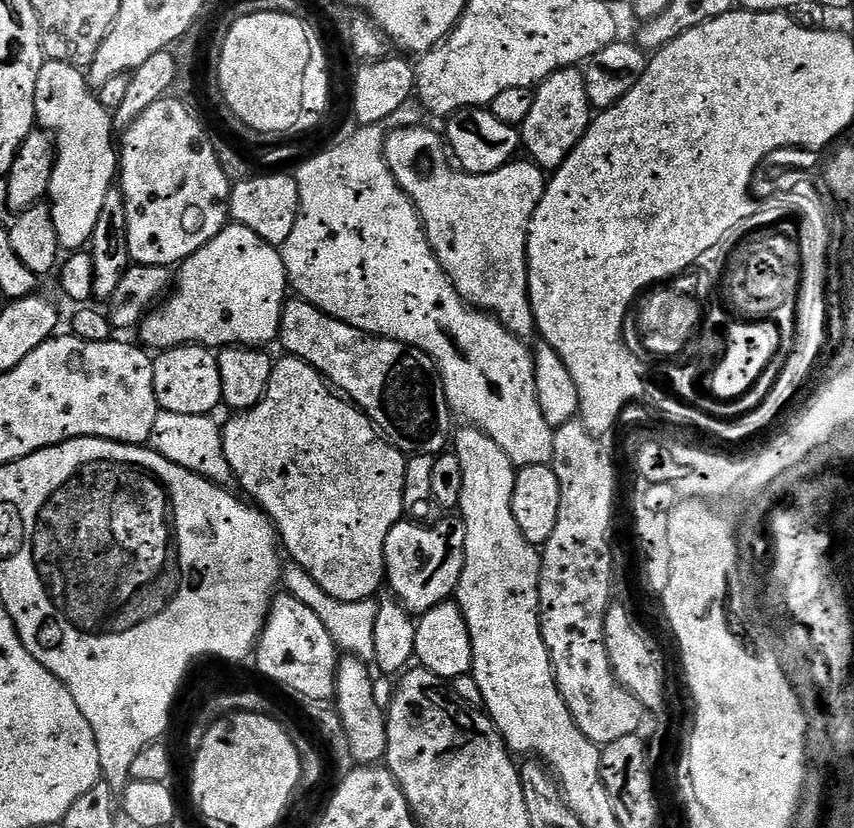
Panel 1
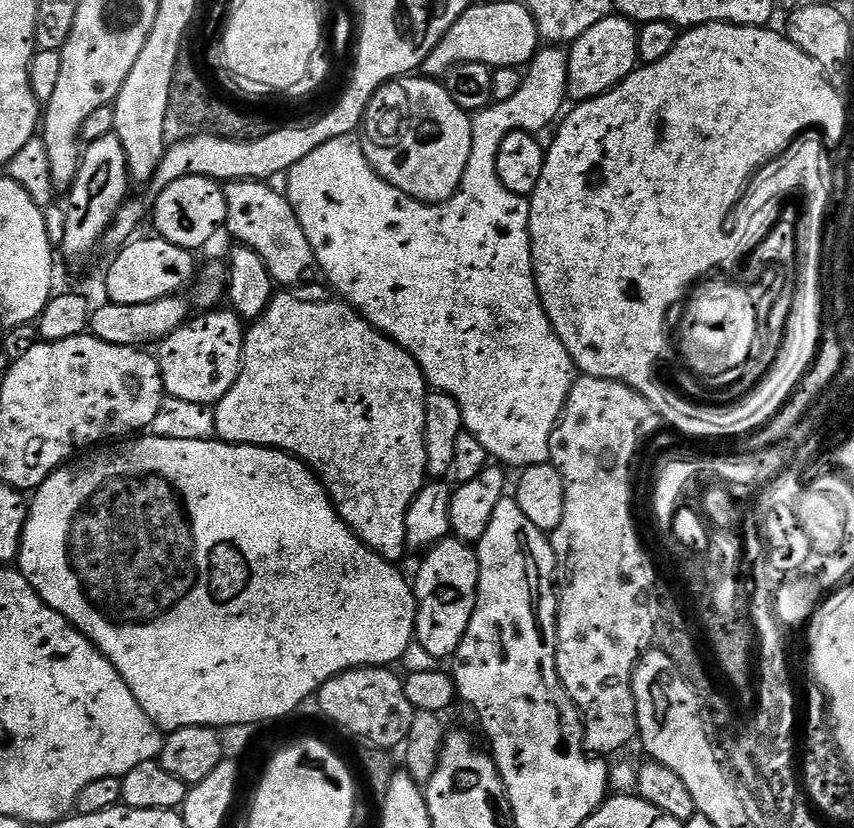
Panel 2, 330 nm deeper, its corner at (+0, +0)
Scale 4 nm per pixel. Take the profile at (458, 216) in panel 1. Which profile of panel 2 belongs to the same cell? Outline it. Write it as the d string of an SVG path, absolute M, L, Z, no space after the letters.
M420 74L389 80L372 96L363 132L366 158L390 186L425 204L440 204L459 190L472 153L470 116L450 98L443 83Z

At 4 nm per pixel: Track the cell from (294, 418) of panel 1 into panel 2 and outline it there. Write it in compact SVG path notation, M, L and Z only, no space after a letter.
M280 290L273 295L268 309L256 320L244 334L244 357L240 360L240 373L230 386L230 390L214 405L216 409L216 436L225 444L255 444L261 448L274 448L289 453L308 465L319 478L328 497L340 517L368 547L373 548L384 560L400 562L406 553L406 514L414 498L426 483L428 467L426 466L426 398L430 395L430 385L424 378L424 372L418 362L402 346L398 346L388 336L376 331L369 320L364 319L351 304L343 299L336 300L303 300L300 296L291 296L291 291Z

